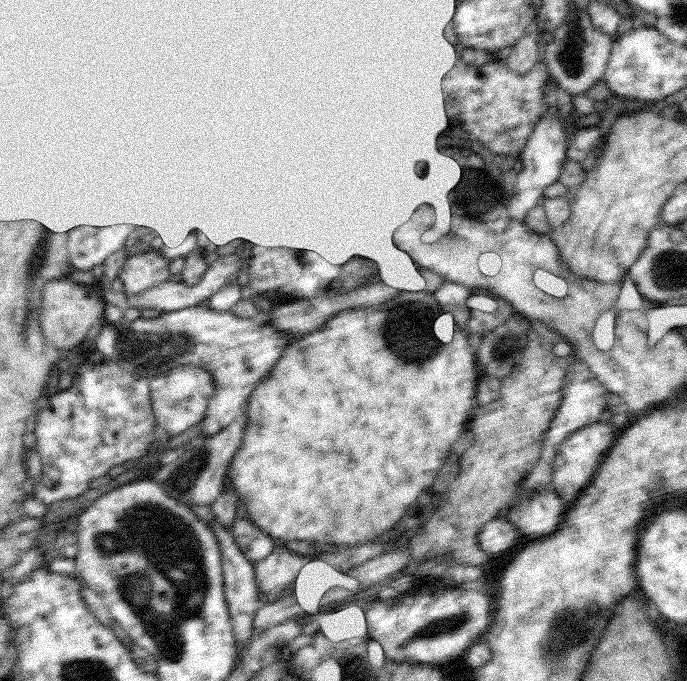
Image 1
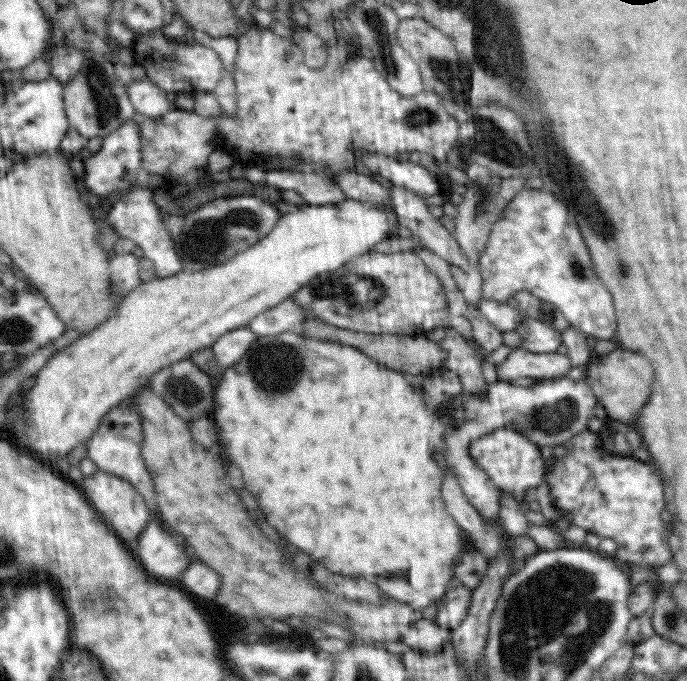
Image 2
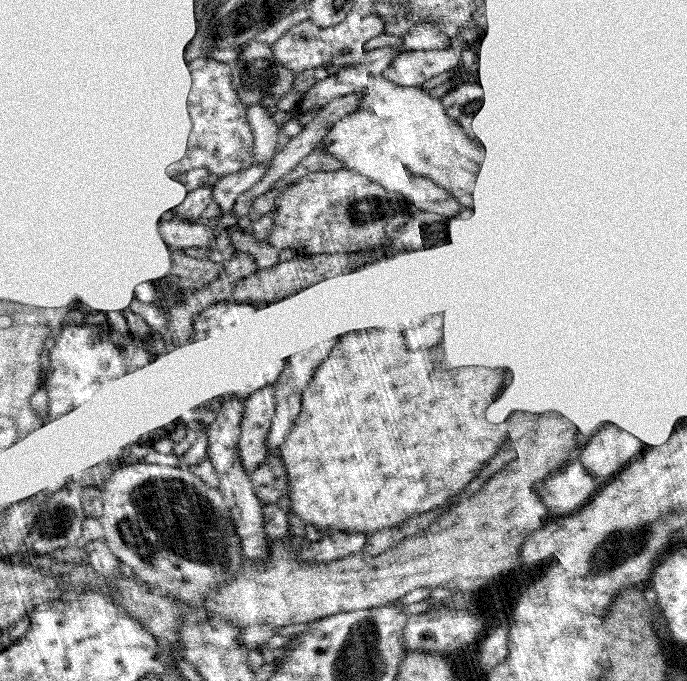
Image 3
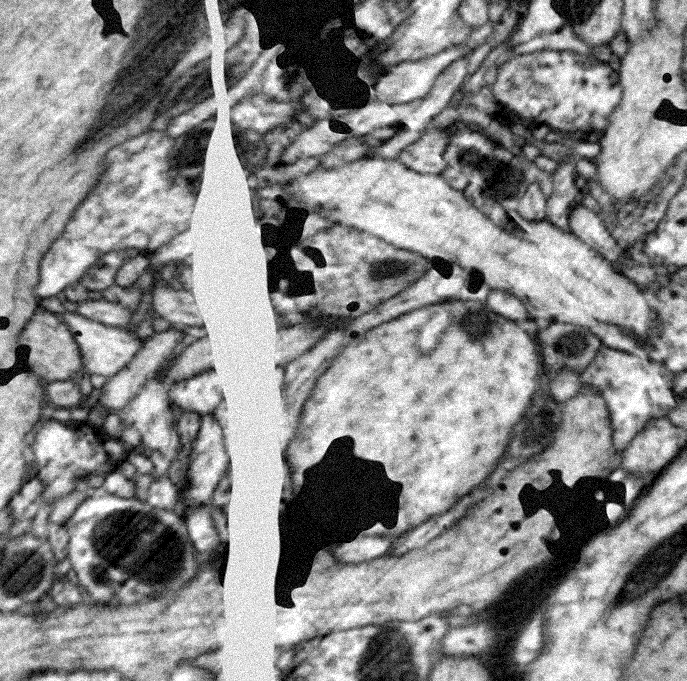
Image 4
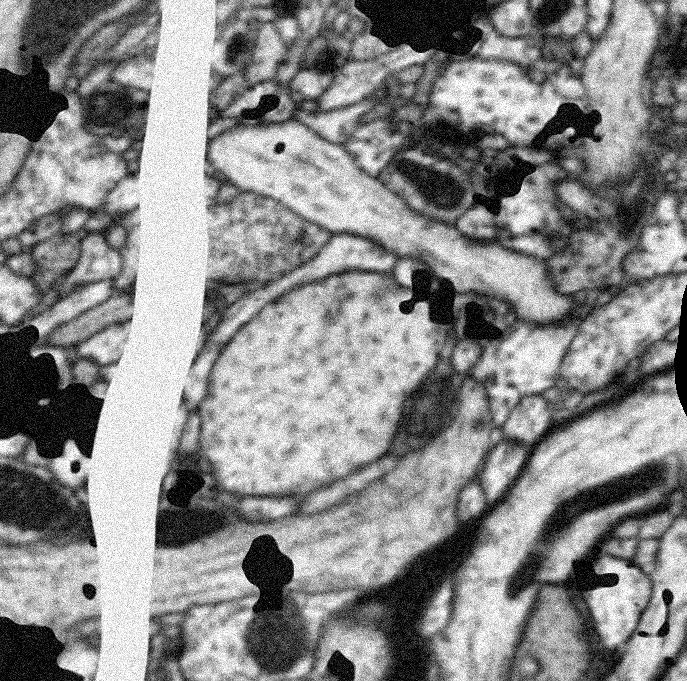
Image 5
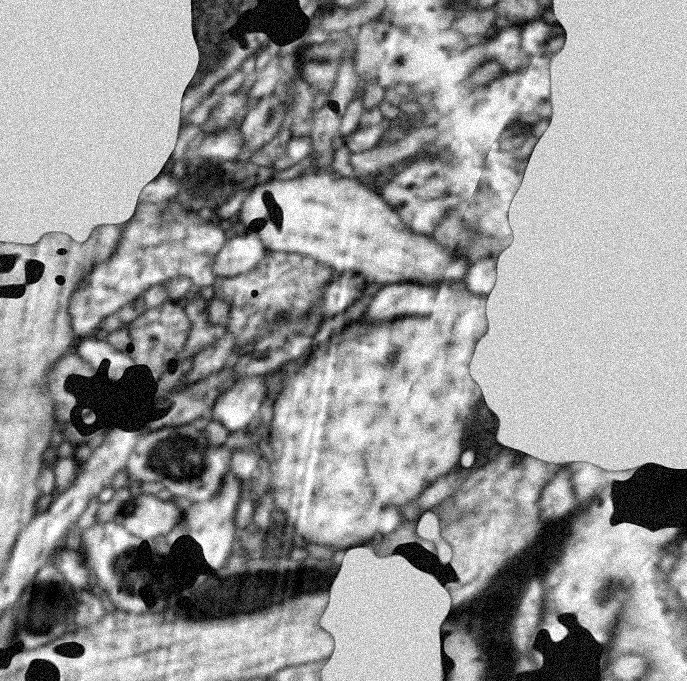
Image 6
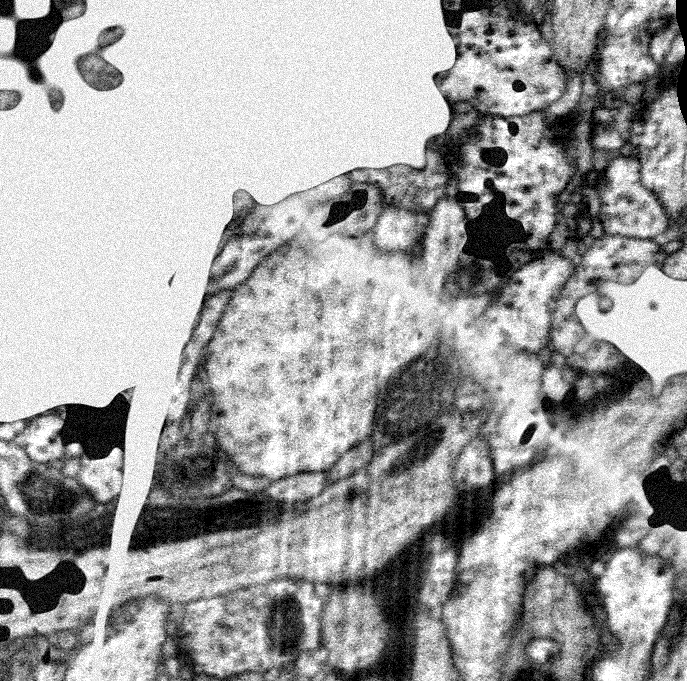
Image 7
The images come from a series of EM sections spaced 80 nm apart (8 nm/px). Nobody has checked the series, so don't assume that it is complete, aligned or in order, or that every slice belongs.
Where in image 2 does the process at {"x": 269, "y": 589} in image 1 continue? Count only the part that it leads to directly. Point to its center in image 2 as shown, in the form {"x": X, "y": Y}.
{"x": 426, "y": 636}

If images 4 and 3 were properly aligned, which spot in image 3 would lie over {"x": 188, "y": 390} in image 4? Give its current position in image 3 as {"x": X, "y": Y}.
{"x": 226, "y": 317}

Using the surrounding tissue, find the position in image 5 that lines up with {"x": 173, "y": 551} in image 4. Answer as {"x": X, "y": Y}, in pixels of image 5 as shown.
{"x": 61, "y": 507}

